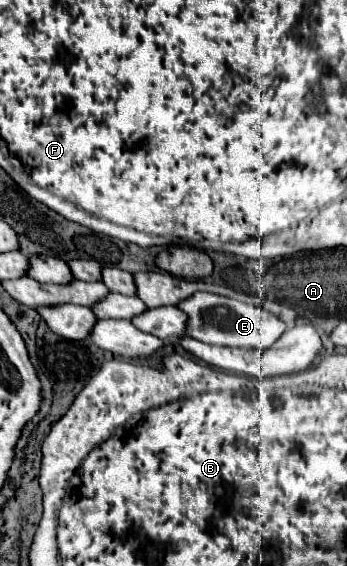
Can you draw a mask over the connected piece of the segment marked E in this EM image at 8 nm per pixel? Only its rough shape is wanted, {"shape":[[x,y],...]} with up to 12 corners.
{"shape":[[198,292],[178,306],[188,336],[270,348],[286,324],[240,300]]}

